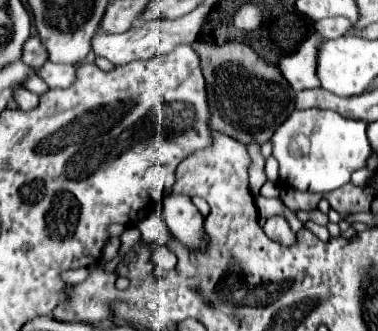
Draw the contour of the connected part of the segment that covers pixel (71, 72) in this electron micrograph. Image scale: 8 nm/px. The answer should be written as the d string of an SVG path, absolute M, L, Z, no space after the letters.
M45 63L39 73L37 73L49 87L65 87L71 85L75 77L75 67L71 65L55 65L55 63Z

